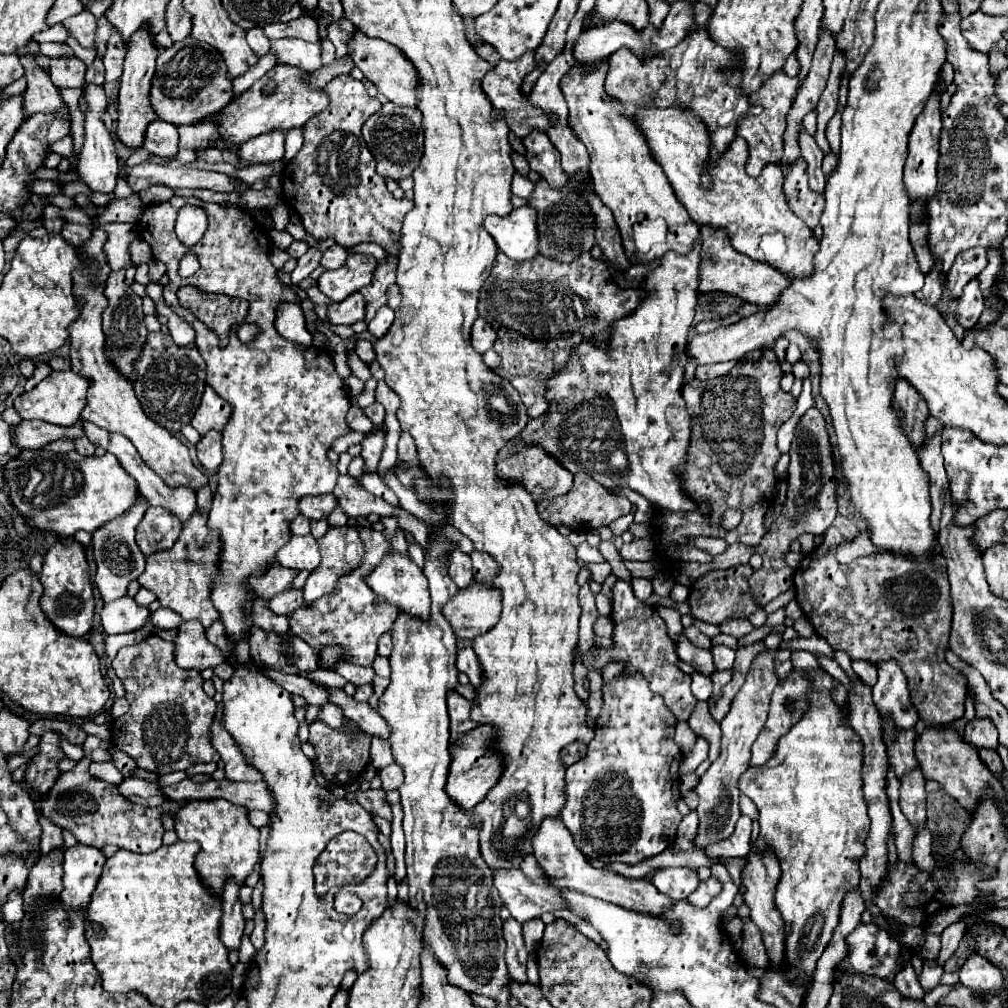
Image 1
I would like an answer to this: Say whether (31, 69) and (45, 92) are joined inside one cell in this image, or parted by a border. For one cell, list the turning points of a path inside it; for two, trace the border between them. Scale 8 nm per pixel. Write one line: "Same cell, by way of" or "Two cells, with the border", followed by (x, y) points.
Same cell, by way of (38, 82)

